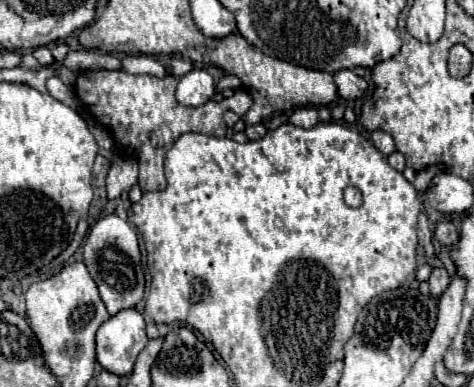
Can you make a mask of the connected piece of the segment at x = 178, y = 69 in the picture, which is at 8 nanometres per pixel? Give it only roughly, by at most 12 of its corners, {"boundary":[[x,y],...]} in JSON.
{"boundary":[[173,57],[164,67],[171,73],[181,78],[193,68],[192,62]]}

